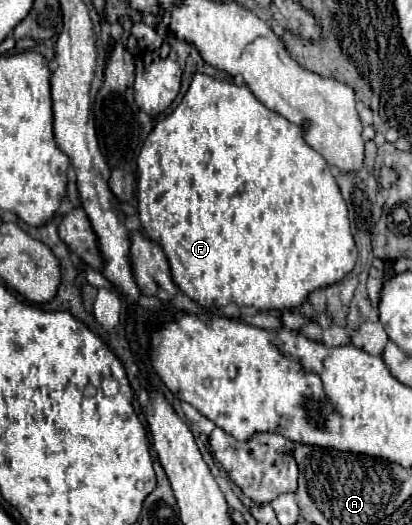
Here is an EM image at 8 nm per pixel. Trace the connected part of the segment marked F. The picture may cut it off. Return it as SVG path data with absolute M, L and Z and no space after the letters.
M195 73L191 87L185 93L183 101L177 105L177 109L165 119L161 119L153 127L149 137L145 139L143 149L137 157L137 173L139 173L139 207L137 209L139 209L139 219L145 229L145 235L157 241L159 247L163 249L177 287L201 307L221 309L233 301L239 307L255 307L257 311L271 311L271 309L293 311L293 309L299 309L313 291L339 283L355 267L357 249L355 249L351 227L349 227L347 205L341 197L337 181L331 175L325 159L303 141L301 127L289 123L285 117L277 115L275 111L269 111L263 103L255 99L255 95L245 85L239 87L229 81L217 81L209 75Z

